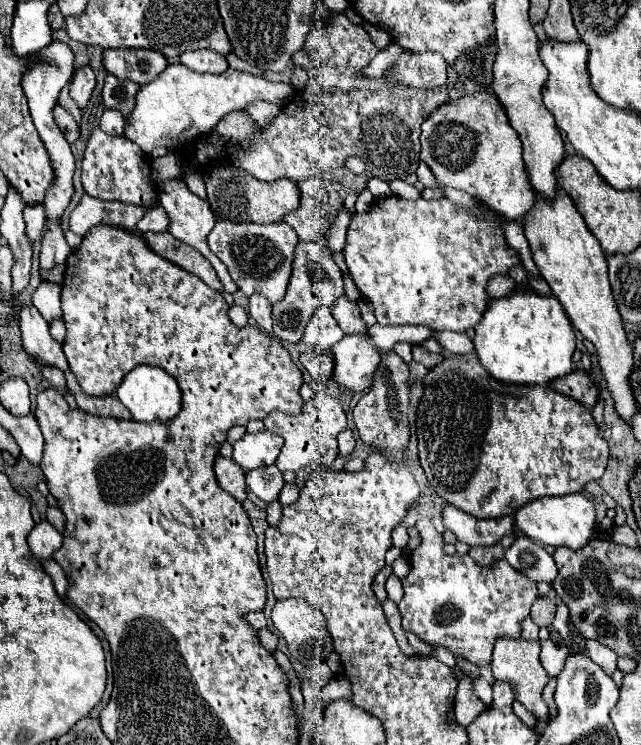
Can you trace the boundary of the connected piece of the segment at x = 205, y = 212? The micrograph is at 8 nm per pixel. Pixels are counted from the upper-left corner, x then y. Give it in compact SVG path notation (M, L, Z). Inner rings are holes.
M181 175L181 177L177 177L177 181L163 181L163 183L161 183L161 187L159 187L159 205L165 209L165 213L167 213L169 219L171 219L169 233L171 233L175 239L183 241L185 245L191 245L193 249L197 249L197 251L213 265L213 269L217 271L217 277L219 277L223 289L229 291L229 293L235 293L235 291L237 291L237 285L233 283L233 279L231 279L227 267L225 267L225 265L213 255L213 251L207 247L207 235L209 235L209 231L211 231L213 225L215 225L215 217L213 217L213 211L211 211L209 203L207 203L205 199L199 199L197 195L193 195L193 193L189 191L189 187L185 185L183 175Z

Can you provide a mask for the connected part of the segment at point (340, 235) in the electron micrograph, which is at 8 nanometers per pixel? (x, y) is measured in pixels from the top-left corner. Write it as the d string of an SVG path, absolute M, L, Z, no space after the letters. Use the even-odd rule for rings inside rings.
M341 209L337 219L335 219L335 223L329 229L329 235L327 235L331 251L341 251L345 247L345 235L347 235L349 221L351 221L351 215L345 209Z

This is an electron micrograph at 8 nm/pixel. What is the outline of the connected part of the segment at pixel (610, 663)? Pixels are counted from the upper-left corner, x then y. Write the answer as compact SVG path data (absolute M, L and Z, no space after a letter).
M587 641L587 655L595 661L599 661L599 665L609 673L613 675L613 671L617 669L617 655L613 653L613 649L601 645L601 643L595 643L595 641Z

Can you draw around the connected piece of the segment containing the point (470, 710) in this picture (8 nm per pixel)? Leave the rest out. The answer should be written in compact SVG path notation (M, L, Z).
M463 675L461 683L459 683L459 689L457 689L457 695L455 695L455 717L457 717L457 723L459 725L469 725L471 721L475 721L475 717L487 709L485 703L481 703L475 695L473 695L473 685L471 685L471 679L467 675Z

